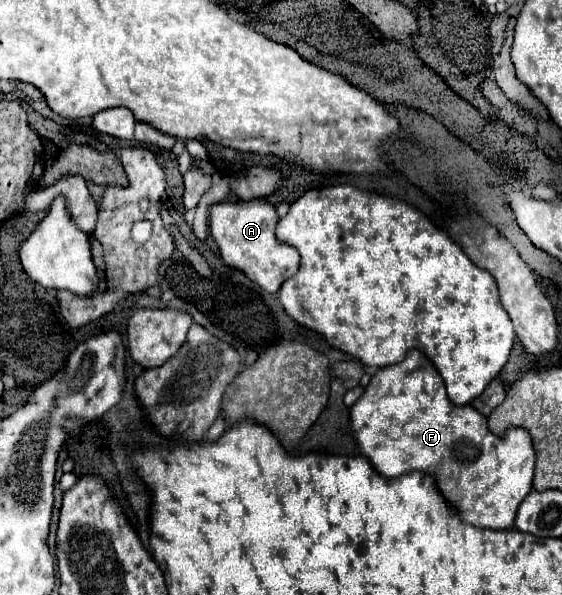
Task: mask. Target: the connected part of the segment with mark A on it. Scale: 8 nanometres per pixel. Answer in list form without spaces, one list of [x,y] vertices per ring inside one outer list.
[[[265,198],[219,202],[209,208],[209,232],[219,246],[219,254],[225,264],[245,272],[263,290],[277,292],[287,276],[293,276],[299,268],[299,252],[289,244],[283,244],[275,236],[275,224],[279,220],[277,208]]]

